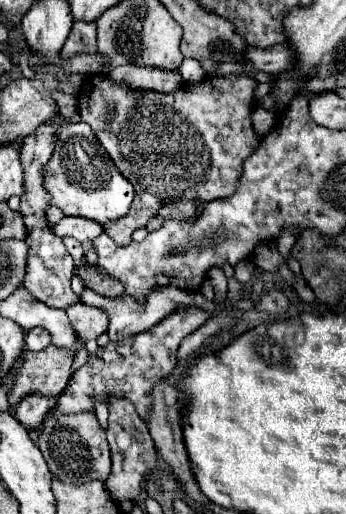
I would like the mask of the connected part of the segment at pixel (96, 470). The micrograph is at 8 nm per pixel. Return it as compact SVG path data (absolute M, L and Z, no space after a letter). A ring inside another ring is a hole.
M47 414L41 436L39 436L39 450L53 472L65 484L85 484L91 480L105 482L111 474L111 458L109 446L105 438L105 430L101 430L97 416L91 414L75 414L75 416L55 416Z

